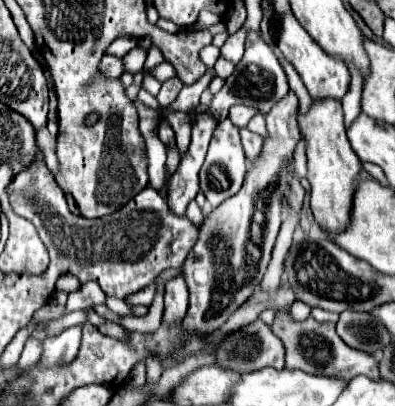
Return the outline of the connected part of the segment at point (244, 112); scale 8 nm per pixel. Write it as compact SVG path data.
M232 106L232 108L230 108L230 120L232 120L238 128L244 128L254 114L258 114L258 110L256 110L256 108L250 108L250 106Z

